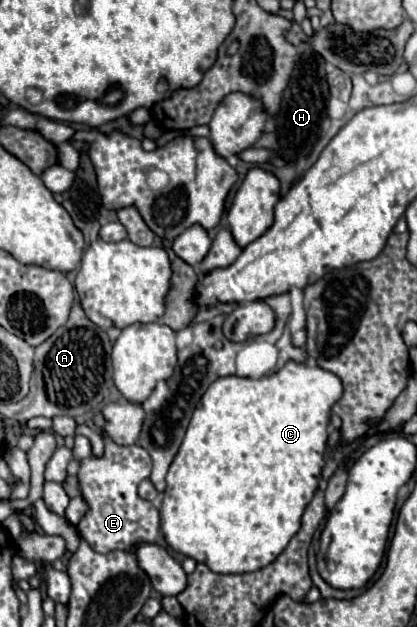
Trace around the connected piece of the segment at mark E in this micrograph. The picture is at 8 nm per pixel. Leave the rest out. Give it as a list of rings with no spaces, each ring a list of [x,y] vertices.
[[[102,432],[102,440],[104,440],[104,454],[100,458],[92,454],[92,446],[86,436],[76,436],[72,448],[74,458],[80,462],[78,480],[82,486],[82,496],[88,504],[88,512],[82,516],[76,528],[80,538],[84,538],[88,544],[92,540],[96,544],[92,546],[92,550],[100,554],[112,550],[134,552],[138,544],[152,544],[160,528],[160,516],[154,504],[138,496],[138,484],[150,476],[152,460],[150,454],[140,444],[120,446],[112,442],[106,436],[106,432]]]

